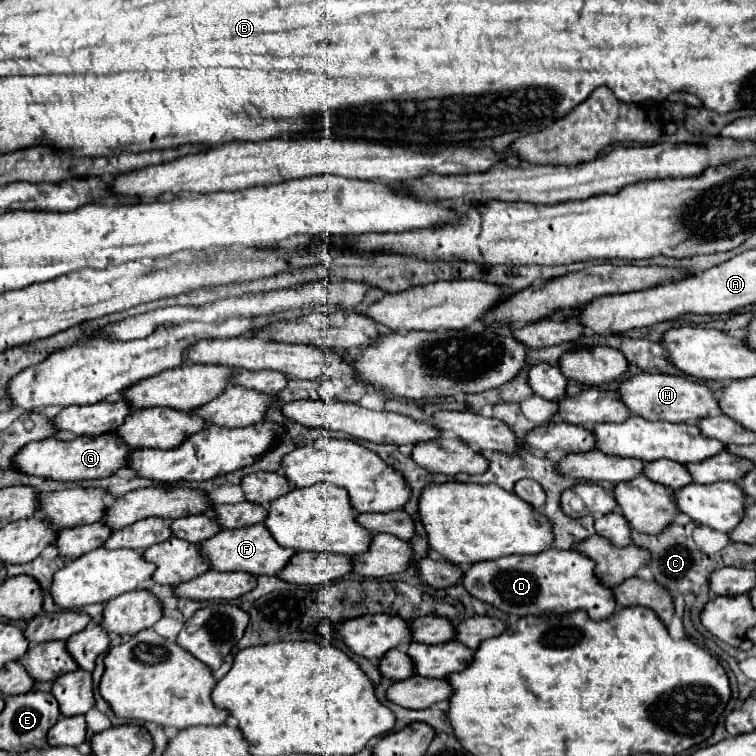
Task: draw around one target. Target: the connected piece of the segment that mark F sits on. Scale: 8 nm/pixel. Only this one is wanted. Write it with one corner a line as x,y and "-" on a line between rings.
251,525
251,527
241,527
241,529
231,529
231,531
221,531
215,537
207,539
201,545
201,553
209,557
209,563
217,571
245,571
251,575
277,575
281,567
289,563
289,559
297,553
295,549
283,549
279,543
275,543
271,531
263,525

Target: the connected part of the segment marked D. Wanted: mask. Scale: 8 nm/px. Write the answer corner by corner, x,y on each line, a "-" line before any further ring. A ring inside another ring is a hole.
547,549
537,555
509,555
495,561
475,563
463,575
465,589
485,603
501,609
503,613
525,617
525,615
563,615
577,609
585,609
595,621
613,615
617,603
611,587
605,587
595,575
595,563
575,551

